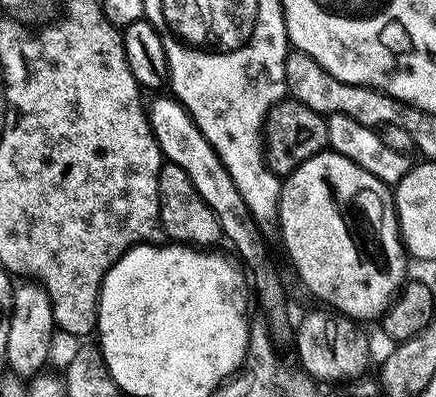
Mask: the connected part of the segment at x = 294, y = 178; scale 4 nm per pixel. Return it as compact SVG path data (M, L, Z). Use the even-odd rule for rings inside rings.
M324 150L301 162L297 170L282 181L279 189L277 229L283 235L283 248L299 275L299 280L332 309L357 322L382 317L396 292L408 279L409 257L399 237L399 220L395 216L395 198L385 182L361 170L341 154Z

